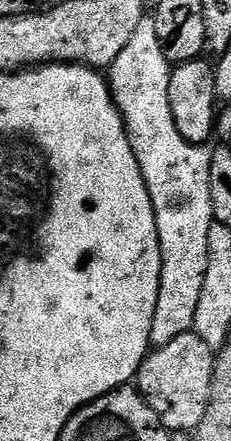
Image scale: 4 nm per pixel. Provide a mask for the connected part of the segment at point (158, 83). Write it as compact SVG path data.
M145 16L139 23L135 35L123 51L119 51L119 59L107 70L109 92L113 94L113 102L121 113L125 130L131 143L131 151L135 151L135 159L139 163L139 171L143 175L143 183L149 192L151 207L157 224L159 247L161 248L161 282L159 283L159 299L155 303L155 319L151 319L151 335L149 343L153 349L171 343L171 339L179 339L179 335L190 332L195 323L195 311L199 308L199 295L203 295L203 279L207 279L207 235L211 235L213 208L211 207L211 152L205 145L193 145L183 135L179 135L179 127L175 127L175 115L171 115L171 66L163 55L163 47L159 43L159 31L155 31L152 16Z

